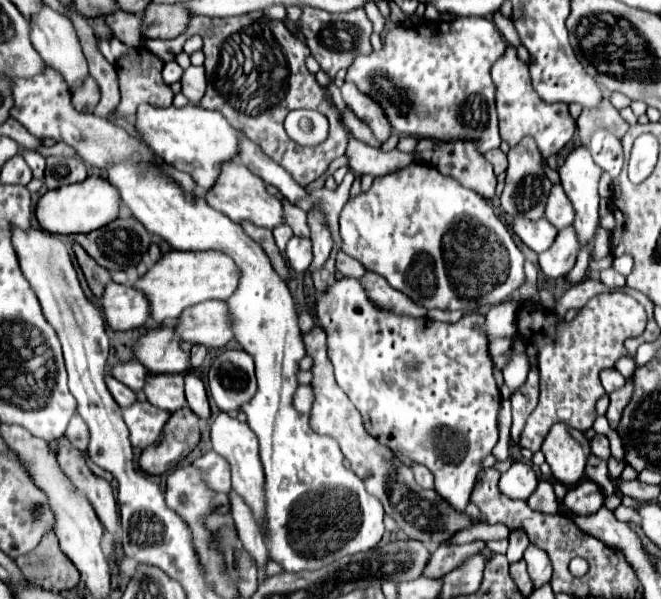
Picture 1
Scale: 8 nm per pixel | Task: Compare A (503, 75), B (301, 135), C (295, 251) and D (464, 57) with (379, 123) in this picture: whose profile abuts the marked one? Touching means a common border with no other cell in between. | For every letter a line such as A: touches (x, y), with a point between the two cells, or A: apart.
A: apart
B: apart
C: apart
D: touches (372, 99)

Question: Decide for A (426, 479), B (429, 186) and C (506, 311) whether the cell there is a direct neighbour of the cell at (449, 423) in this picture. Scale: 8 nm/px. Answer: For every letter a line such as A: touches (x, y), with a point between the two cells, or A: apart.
A: touches (426, 468)
B: touches (473, 312)
C: touches (484, 326)

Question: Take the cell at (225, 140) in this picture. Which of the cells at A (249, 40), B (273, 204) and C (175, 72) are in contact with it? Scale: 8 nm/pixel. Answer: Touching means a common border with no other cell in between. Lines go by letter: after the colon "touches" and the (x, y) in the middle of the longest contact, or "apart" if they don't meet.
A: touches (222, 116)
B: touches (219, 174)
C: apart

